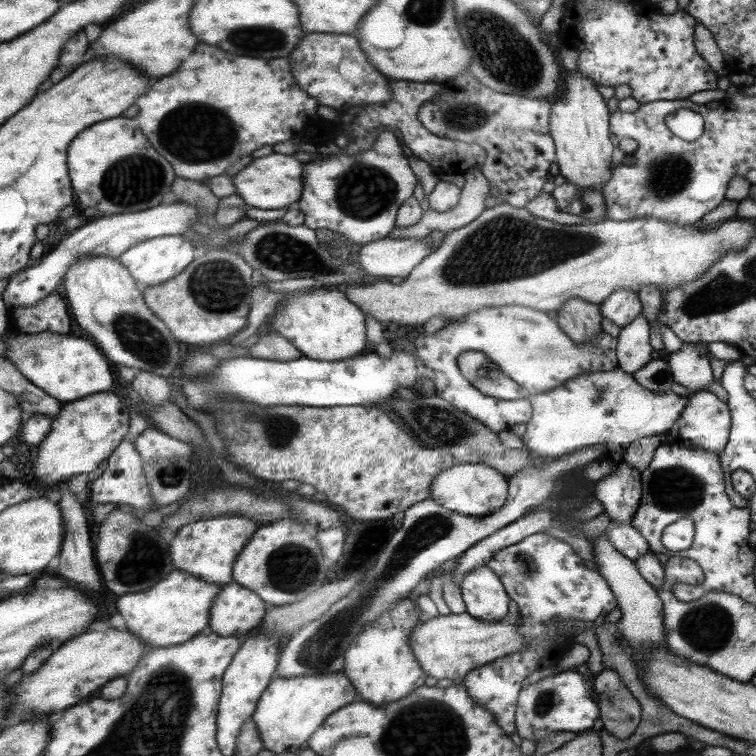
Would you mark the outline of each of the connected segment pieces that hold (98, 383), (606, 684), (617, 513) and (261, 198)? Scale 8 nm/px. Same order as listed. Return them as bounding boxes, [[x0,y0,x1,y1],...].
[[4,332,114,402],[594,668,641,741],[594,460,643,525],[233,154,305,210]]

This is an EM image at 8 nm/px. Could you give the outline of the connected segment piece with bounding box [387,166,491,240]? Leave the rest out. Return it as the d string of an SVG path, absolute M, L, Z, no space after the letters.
M478 166L469 168L464 178L461 199L455 208L447 212L435 212L428 208L418 223L410 228L395 228L387 238L401 240L448 235L479 218L484 213L486 197L491 194L489 180Z

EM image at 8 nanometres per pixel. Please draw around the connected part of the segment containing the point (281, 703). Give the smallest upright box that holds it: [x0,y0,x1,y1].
[252,673,358,755]

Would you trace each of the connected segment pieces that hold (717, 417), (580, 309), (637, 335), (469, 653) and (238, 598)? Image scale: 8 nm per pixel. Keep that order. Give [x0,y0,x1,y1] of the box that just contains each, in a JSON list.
[[666,390,730,454],[557,298,602,344],[617,314,653,374],[411,612,526,682],[210,579,266,637]]

